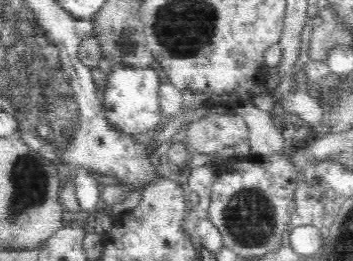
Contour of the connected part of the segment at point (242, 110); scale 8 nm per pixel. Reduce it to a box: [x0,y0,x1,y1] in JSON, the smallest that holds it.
[231,103,289,155]

